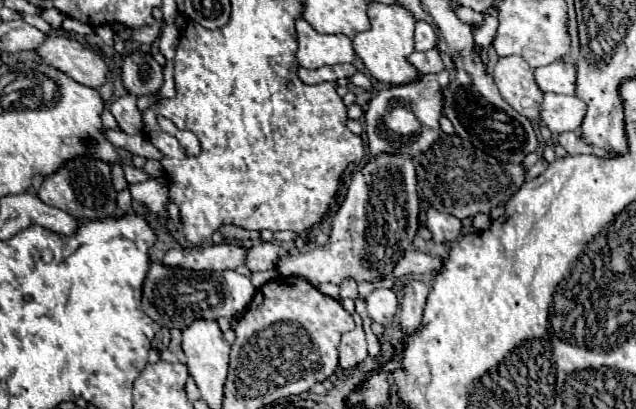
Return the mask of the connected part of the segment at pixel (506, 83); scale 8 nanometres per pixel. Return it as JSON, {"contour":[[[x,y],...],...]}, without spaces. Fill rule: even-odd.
{"contour":[[[516,55],[502,57],[492,73],[500,95],[526,119],[538,121],[544,93],[534,81],[530,65]]]}

